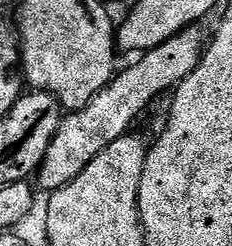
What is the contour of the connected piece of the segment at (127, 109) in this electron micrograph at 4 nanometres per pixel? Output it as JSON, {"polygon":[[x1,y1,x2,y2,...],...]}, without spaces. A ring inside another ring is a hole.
{"polygon":[[201,24,190,25,184,31,180,31,172,39,168,39,160,47,149,49,141,54,138,61,131,69,126,69,117,74,109,85,104,87,88,103,88,107,67,112,60,123,60,131,56,133,56,139,52,139,52,147,48,147,48,155,44,155,42,166,38,168,36,181,53,191,72,183,100,155,102,149,106,149,116,139,127,136,131,132,130,124,157,99,161,93,169,94,178,88,179,83,188,79,192,71,200,63,200,59,206,54,208,33,202,30]]}

